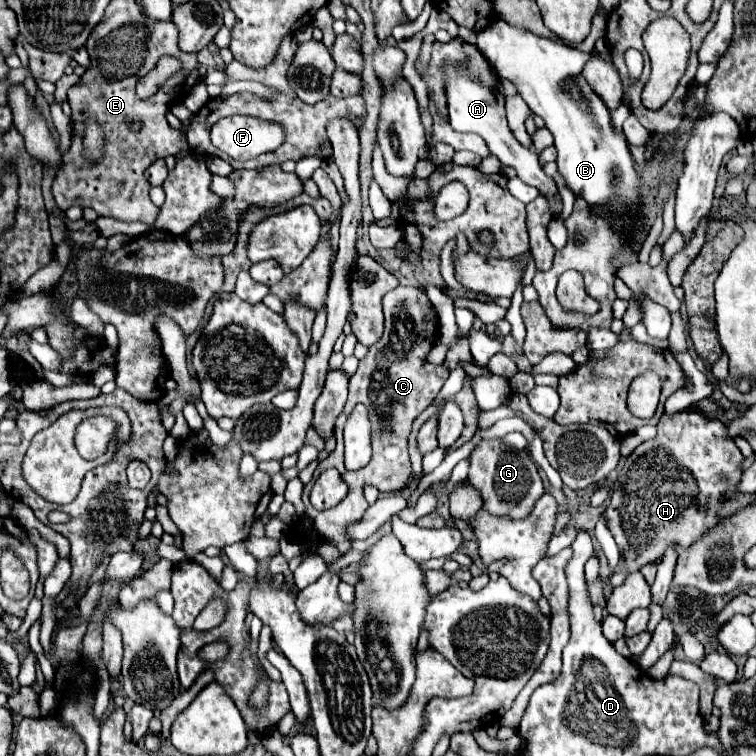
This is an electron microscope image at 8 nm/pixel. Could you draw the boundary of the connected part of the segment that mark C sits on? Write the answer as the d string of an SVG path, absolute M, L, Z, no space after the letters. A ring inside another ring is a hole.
M398 285L390 293L384 295L384 319L386 319L386 329L382 339L370 347L368 355L360 361L358 371L350 377L350 395L348 403L344 407L344 413L336 421L334 437L336 437L336 449L328 455L328 459L320 461L318 469L314 471L314 479L304 485L302 501L304 501L304 517L308 521L306 531L302 535L294 535L296 529L290 529L290 539L294 539L300 545L316 545L320 541L334 543L338 551L346 553L352 547L352 539L348 539L348 527L354 525L356 521L362 519L364 515L364 487L374 485L380 491L390 491L396 493L408 485L410 479L410 457L408 457L408 435L412 431L412 423L416 417L434 401L438 391L442 389L444 381L448 379L450 371L448 367L434 365L428 361L428 353L436 343L438 337L438 317L436 311L426 295L424 289L418 287L404 287ZM356 403L364 403L370 411L370 423L372 423L372 461L358 469L358 471L348 471L344 467L344 445L342 445L342 429L344 423L350 417L350 411L354 409ZM336 467L342 475L346 475L348 483L348 495L336 505L326 511L316 511L310 505L310 491L314 481L318 479L320 471ZM310 529L310 533L308 533Z

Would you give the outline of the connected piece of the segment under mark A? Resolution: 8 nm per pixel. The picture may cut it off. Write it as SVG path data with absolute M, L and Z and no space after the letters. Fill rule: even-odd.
M446 67L448 73L448 83L446 83L446 95L448 95L448 111L450 111L450 125L454 131L460 133L476 133L480 135L486 143L492 155L496 155L502 165L506 167L514 167L518 177L528 183L538 187L538 191L548 197L548 199L560 199L560 191L556 181L546 175L538 163L538 155L530 149L526 149L524 145L520 145L516 141L516 137L512 135L508 123L506 123L506 113L504 113L504 97L498 97L492 89L482 87L474 81L470 81L468 77L458 77L454 67Z

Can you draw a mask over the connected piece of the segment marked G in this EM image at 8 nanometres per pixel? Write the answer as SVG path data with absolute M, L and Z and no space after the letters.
M500 439L480 441L478 447L472 451L470 461L472 467L468 481L476 491L480 491L484 509L490 515L508 519L526 519L532 513L536 501L544 495L544 483L538 475L538 467L528 457L526 449L524 451L508 449L506 445L502 445Z

